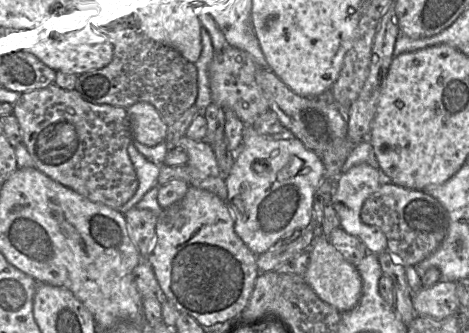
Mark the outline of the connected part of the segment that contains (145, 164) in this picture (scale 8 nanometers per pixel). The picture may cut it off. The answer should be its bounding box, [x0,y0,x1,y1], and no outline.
[117,142,161,215]

